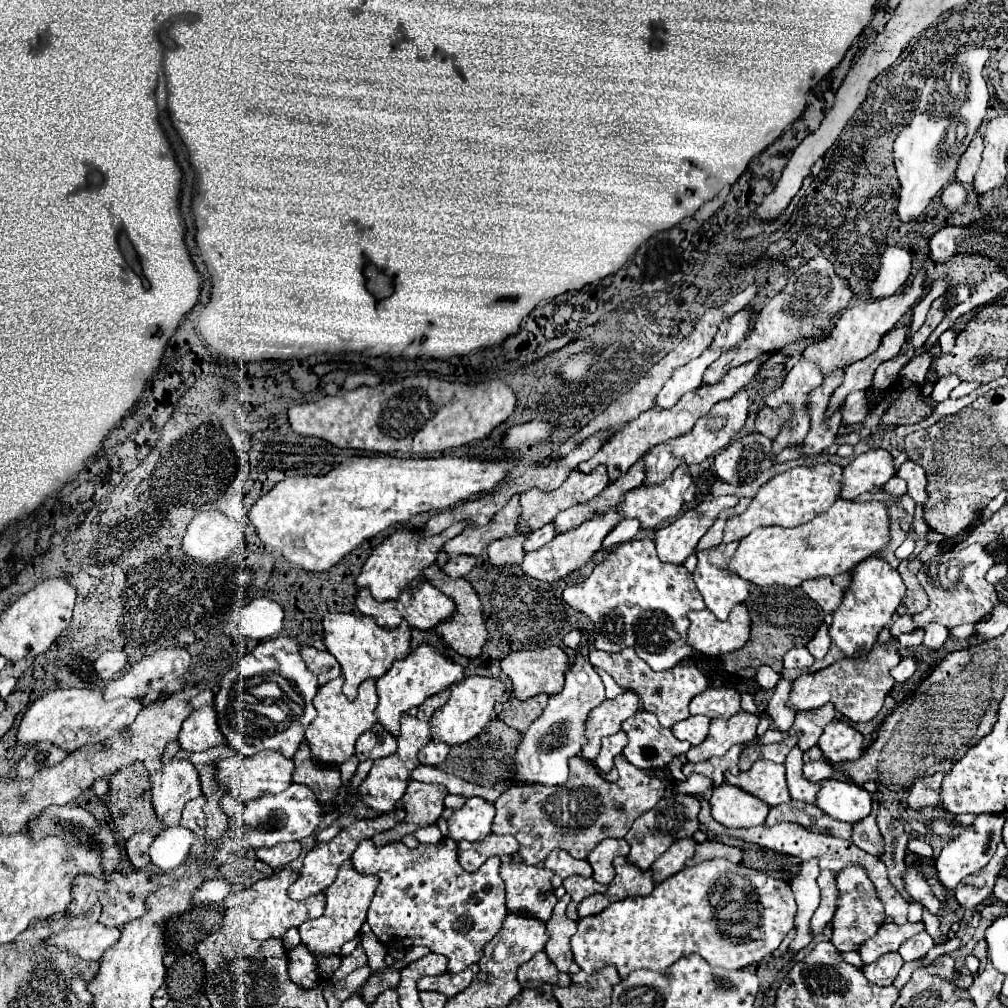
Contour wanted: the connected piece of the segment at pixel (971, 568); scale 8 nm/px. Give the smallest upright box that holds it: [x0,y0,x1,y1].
[914,544,998,630]

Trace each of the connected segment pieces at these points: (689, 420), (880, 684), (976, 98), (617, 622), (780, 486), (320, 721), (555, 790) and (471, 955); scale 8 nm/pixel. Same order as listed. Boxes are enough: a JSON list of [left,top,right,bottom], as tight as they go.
[[578,358,762,482],[788,642,900,722],[894,48,990,222],[564,540,704,672],[724,464,842,544],[304,678,378,766],[492,758,672,864],[352,840,508,974]]

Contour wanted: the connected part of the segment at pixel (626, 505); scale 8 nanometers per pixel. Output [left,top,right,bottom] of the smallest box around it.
[618,464,692,528]

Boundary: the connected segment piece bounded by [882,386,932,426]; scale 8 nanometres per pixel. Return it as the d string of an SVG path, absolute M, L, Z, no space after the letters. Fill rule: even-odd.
M912 386L910 390L906 390L894 404L892 408L884 414L882 424L916 424L924 418L928 418L932 412L932 404L924 402L918 394L918 386Z

